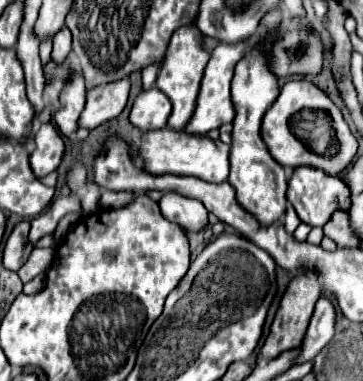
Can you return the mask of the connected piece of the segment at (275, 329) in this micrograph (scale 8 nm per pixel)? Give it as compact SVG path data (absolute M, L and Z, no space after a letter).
M304 271L300 273L286 289L282 301L280 301L280 309L274 317L274 323L270 327L270 335L266 337L264 345L260 347L258 355L256 355L256 363L264 363L266 359L276 359L278 355L282 355L282 351L292 351L294 347L300 347L304 335L306 335L306 327L308 327L308 321L312 317L312 311L314 311L314 305L320 297L320 291L322 291L322 285L318 283L318 279L314 277L314 271Z

